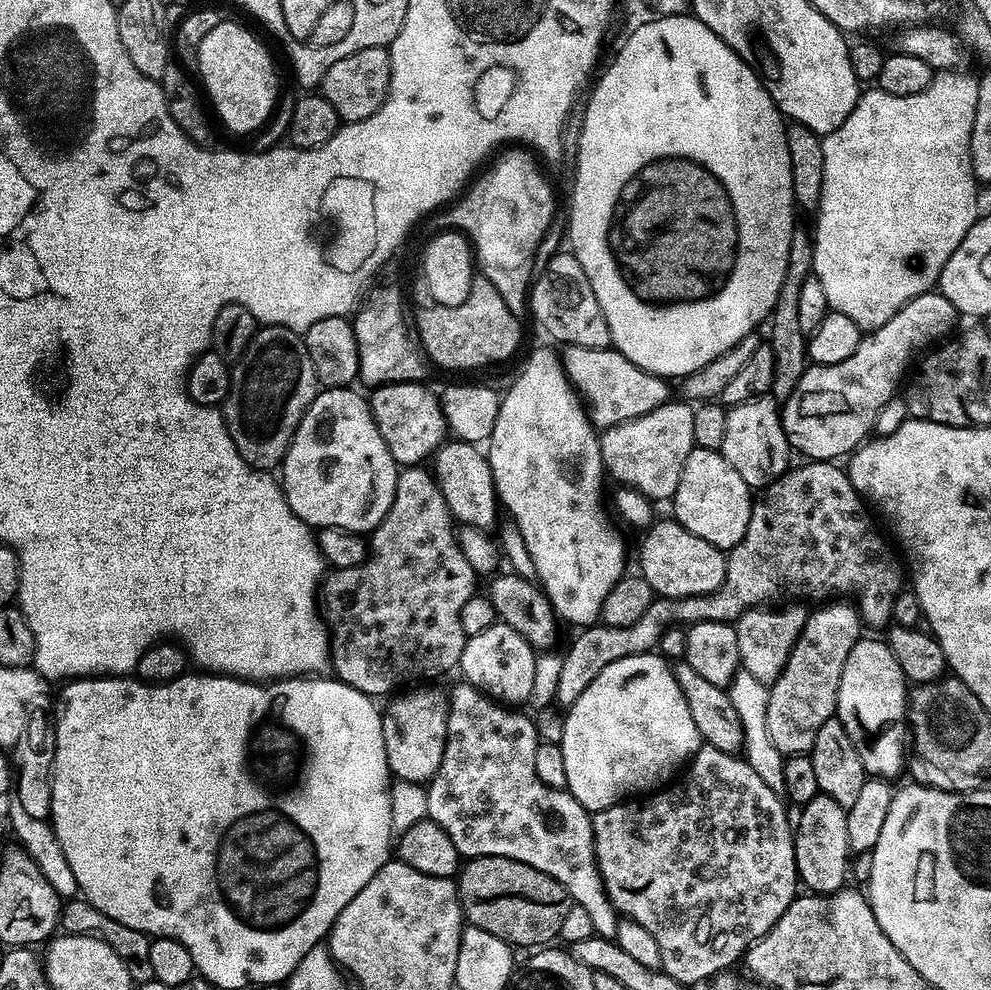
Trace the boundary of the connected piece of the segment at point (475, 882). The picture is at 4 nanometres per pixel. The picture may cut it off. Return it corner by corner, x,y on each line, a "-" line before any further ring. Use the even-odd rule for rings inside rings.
474,856
465,864
468,865
458,875
456,893
460,895
460,908
464,911
464,919
473,929
494,934
496,940
503,940
508,946
544,946
559,937
562,918
566,918
566,910
570,910
573,903
568,891
554,878
550,878
550,874
542,874
542,870
526,866
526,862
514,862
514,858

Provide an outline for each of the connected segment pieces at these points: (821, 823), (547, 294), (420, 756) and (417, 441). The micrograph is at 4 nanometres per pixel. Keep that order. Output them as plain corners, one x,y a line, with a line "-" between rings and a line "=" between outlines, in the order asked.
818,794
799,809
800,821
795,821
796,872
799,883
812,894
838,892
845,887
848,876
848,839
846,838
846,809
834,798
=
564,250
557,256
548,260
544,273
539,273
538,279
530,288
530,312
536,320
556,340
561,340
561,345
577,344
591,348
606,348
612,343
612,335
606,326
606,318
602,314
602,306
598,306
598,298
594,298
594,290
590,290
590,278
586,278
586,270
578,262
578,258
571,251
=
420,686
395,695
394,699
384,708
381,720
383,722
383,744
386,746
386,756
389,771
399,780
424,784
432,779
441,765
445,750
446,718
448,717
447,693
436,686
=
413,382
381,384
371,389
370,407
378,434
382,434
382,442
386,442
390,454
400,466
416,466
427,461
449,435
437,393
424,386
423,383

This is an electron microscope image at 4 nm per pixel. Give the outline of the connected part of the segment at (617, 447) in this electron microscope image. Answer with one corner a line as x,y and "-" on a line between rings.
669,402
658,406
658,410
650,410
650,414
642,414
638,418
630,418
630,422
622,422
618,426
610,426
599,433
600,449
605,473
617,480
617,485
633,488
641,492
653,502
671,501
678,490
678,478
682,478
682,466
686,466
686,458
690,458
694,447
694,407
688,402

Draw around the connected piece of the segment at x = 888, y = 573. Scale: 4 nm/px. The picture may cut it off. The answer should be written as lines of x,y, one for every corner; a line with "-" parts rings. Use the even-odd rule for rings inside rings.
812,460
804,462
801,468
789,467
784,475
779,476
755,497
750,526
746,526
742,542
735,544
727,553
726,578
718,590
705,596
687,596
682,600
653,599
650,610
646,610
646,614
642,614
642,618
638,618
638,622
633,622
631,626
606,626
597,622
581,627
568,652
563,653
564,661
558,678
555,703
570,706
582,694
582,690
586,690
586,686
590,686
590,682
594,682
594,678
598,678
598,674
602,674
602,670
610,666
610,662
653,651
659,645
660,635
669,626
691,626
698,622
734,622
751,608
769,603
768,594
778,588
776,576
806,576
808,584
814,590
822,590
798,590
798,594
780,594
780,602
796,602
801,598
808,602
824,602
829,598
852,598
852,595
856,595
854,600
858,605
861,621
867,627
869,624
872,628
883,629
892,620
892,607
902,590
900,564
896,561
895,554
884,545
883,538
876,533
876,528
868,517
870,508
864,497
856,493
847,471
838,465
840,464
826,460
-
760,576
770,576
770,584
762,584

